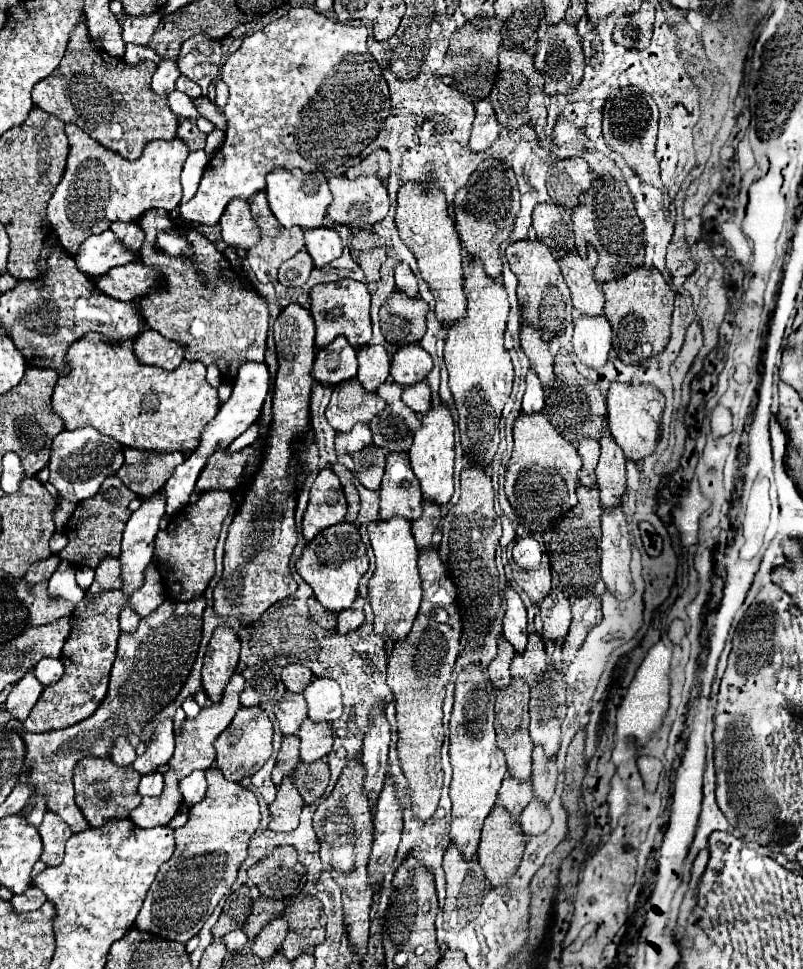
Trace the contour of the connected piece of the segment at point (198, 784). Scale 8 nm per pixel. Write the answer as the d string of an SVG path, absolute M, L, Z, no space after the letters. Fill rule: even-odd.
M194 770L190 776L186 776L180 782L180 790L184 794L184 804L186 806L194 806L198 802L204 800L206 796L206 778L202 770Z

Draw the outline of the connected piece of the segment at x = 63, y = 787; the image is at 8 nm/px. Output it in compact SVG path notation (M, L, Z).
M204 596L192 602L166 600L156 612L140 620L140 628L134 634L120 634L108 694L90 718L62 730L22 734L26 744L26 770L30 770L30 778L36 784L30 804L36 796L46 796L48 810L58 814L72 828L72 832L82 832L88 828L86 818L74 802L72 772L76 762L88 754L100 758L110 756L114 738L128 736L130 732L140 736L146 722L176 698L188 678L188 668L192 670L192 658L198 652L204 608Z

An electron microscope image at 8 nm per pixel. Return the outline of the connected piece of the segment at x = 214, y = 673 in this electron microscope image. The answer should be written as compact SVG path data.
M220 624L208 642L202 668L202 688L206 690L210 702L218 702L222 698L222 692L238 664L238 654L238 634L228 624Z

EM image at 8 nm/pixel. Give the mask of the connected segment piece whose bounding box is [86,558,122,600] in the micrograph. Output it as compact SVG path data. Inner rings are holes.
M106 558L96 568L96 578L90 590L86 592L86 600L98 596L104 590L120 590L122 578L120 578L120 560L118 558Z

